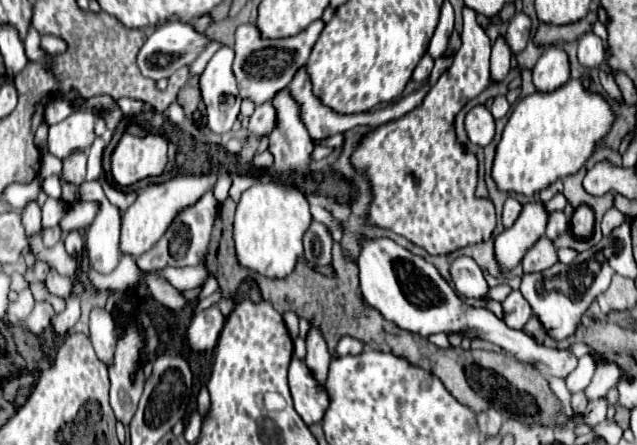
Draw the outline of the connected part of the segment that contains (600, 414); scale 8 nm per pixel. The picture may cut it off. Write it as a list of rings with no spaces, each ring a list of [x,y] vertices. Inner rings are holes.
[[[605,397],[601,399],[595,399],[595,401],[589,401],[589,405],[583,413],[584,421],[589,427],[601,423],[607,419],[607,409],[609,409],[609,403]]]

